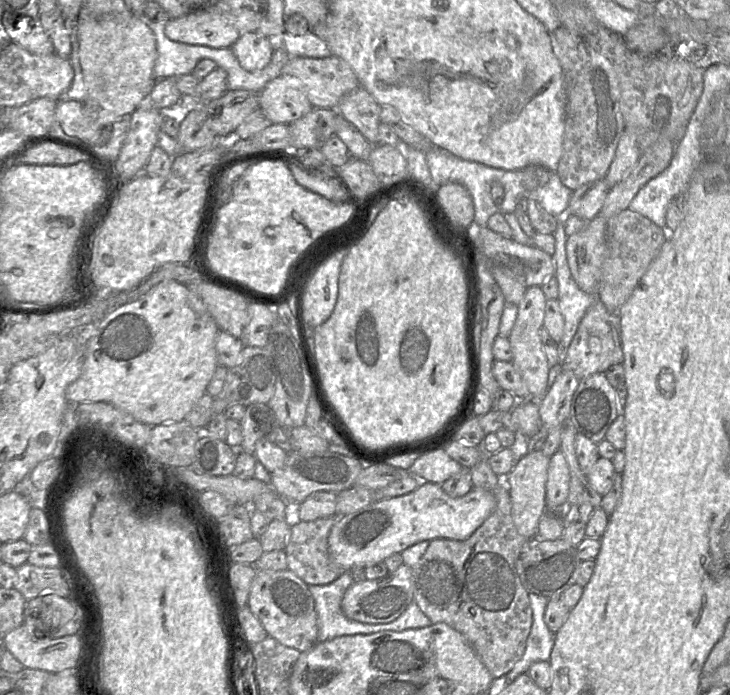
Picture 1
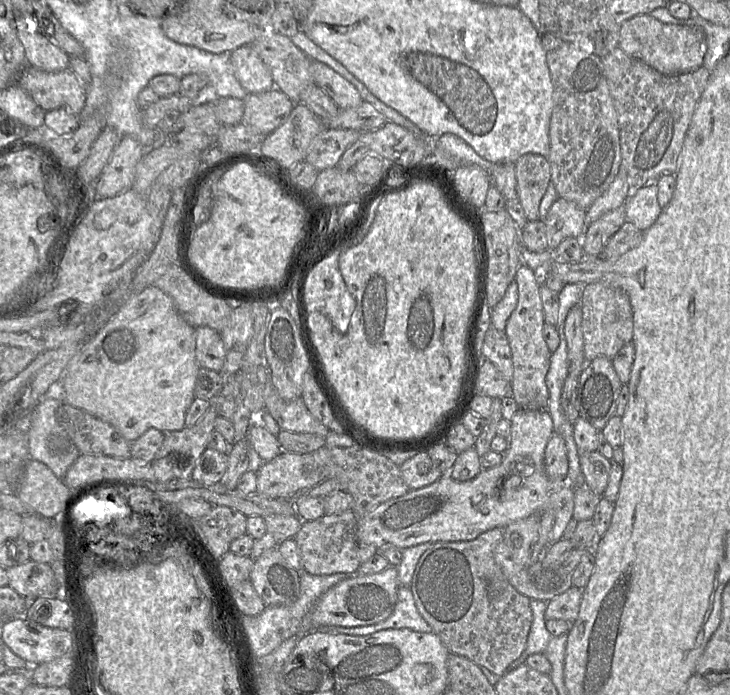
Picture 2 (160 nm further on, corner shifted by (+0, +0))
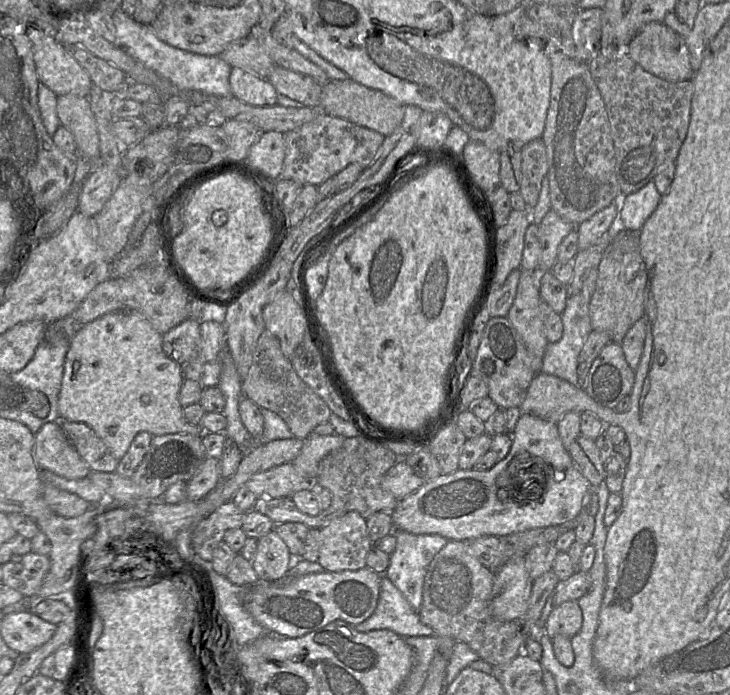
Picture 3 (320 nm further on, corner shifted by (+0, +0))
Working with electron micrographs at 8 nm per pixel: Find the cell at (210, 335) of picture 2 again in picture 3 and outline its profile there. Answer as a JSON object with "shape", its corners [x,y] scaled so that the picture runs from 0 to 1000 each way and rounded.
{"shape":[[[263,458],[222,481],[222,501],[226,509],[247,525],[270,512],[274,492],[274,462]]]}

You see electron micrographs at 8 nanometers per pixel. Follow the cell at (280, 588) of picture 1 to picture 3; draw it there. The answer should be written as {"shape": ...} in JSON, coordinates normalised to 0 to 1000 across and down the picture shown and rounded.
{"shape":[[[373,763],[353,776],[344,812],[356,837],[375,837],[393,826],[403,804],[388,777]]]}

